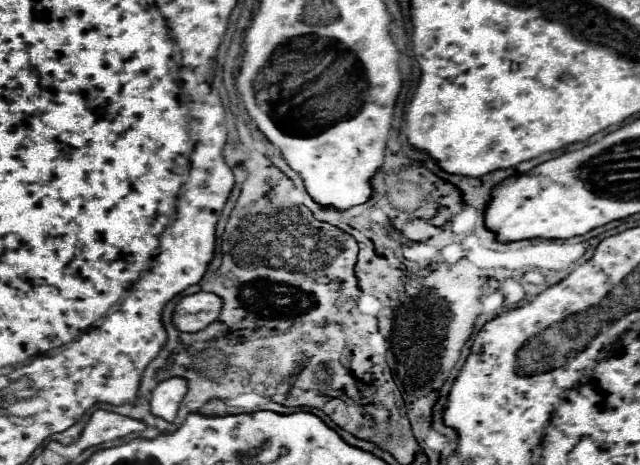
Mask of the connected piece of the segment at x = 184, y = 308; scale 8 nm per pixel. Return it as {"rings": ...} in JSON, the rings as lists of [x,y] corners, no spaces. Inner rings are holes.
{"rings":[[[196,292],[184,296],[174,310],[174,324],[182,332],[198,332],[212,324],[222,312],[222,298],[214,292]]]}

